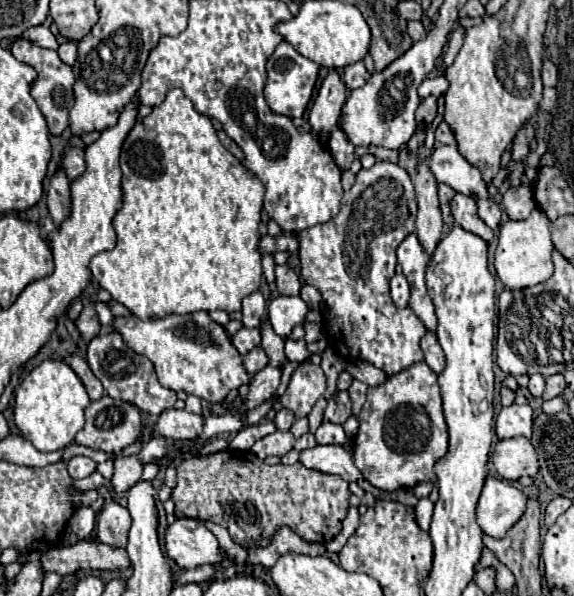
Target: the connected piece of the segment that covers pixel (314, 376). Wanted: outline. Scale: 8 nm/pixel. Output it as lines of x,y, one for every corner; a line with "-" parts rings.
304,361
292,373
290,385
286,393
280,397
282,407
296,413
296,417
306,417
314,403
326,391
326,375
320,365
312,361

